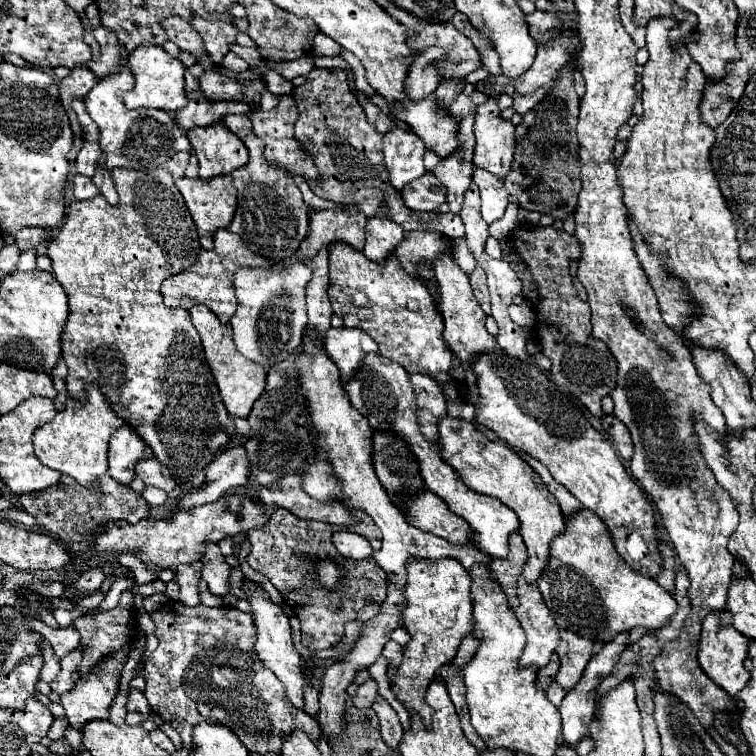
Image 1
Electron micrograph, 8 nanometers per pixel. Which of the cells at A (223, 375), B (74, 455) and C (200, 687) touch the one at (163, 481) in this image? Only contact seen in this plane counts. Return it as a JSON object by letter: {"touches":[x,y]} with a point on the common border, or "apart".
{"A":"apart","B":"apart","C":"apart"}

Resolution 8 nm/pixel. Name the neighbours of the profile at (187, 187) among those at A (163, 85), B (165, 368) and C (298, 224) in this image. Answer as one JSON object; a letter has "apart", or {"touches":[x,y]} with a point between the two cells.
{"A":"apart","B":{"touches":[188,210]},"C":{"touches":[236,199]}}

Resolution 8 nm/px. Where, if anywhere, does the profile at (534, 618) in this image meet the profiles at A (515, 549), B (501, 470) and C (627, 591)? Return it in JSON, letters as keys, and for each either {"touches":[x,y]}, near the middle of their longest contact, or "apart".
{"A":{"touches":[515,591]},"B":{"touches":[528,580]},"C":{"touches":[547,606]}}

